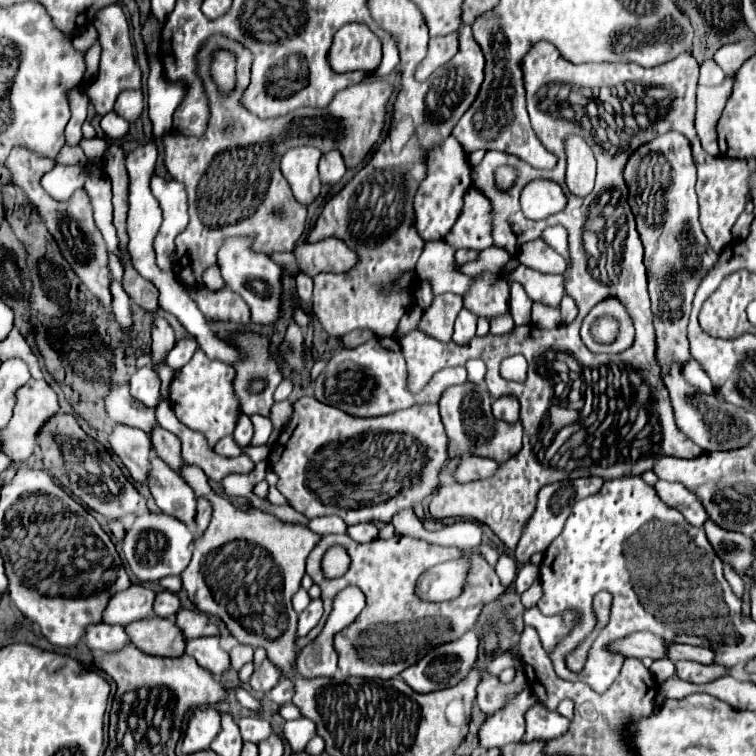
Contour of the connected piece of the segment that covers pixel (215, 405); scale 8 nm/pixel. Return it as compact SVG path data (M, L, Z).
M196 350L188 364L174 372L174 380L170 384L170 404L180 422L202 432L210 446L214 446L220 438L230 436L234 432L236 420L240 416L240 400L234 394L234 376L236 370L218 360L210 360L202 350Z

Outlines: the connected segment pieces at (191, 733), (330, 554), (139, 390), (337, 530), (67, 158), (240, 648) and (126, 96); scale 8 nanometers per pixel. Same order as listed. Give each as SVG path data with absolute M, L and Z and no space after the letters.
M212 706L194 710L186 728L182 752L194 754L208 750L212 740L218 736L218 732L220 732L220 712L216 712Z
M332 546L324 556L324 572L328 574L328 578L342 576L342 572L346 572L348 564L350 564L350 558L340 546Z
M148 366L140 368L130 378L130 394L144 406L158 406L158 396L160 396L158 374Z
M324 516L324 518L314 518L308 524L310 530L318 534L346 534L346 522L338 516Z
M64 146L56 156L56 164L62 165L85 165L86 161L80 146Z
M237 644L229 654L232 668L239 671L244 664L252 661L254 648L249 645Z
M124 90L114 104L114 112L124 120L134 122L142 112L142 90Z

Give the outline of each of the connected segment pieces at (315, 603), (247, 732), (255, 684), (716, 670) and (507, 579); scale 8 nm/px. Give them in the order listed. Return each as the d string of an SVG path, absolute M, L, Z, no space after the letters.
M312 600L310 606L298 616L298 636L306 636L322 618L324 610L322 610L322 600Z
M258 716L242 718L242 720L238 720L238 726L240 726L240 732L242 732L242 738L248 740L248 742L256 742L256 744L258 744L260 740L268 738L270 732L272 732L268 720L258 718Z
M268 658L254 670L252 678L250 678L250 686L256 692L268 692L270 688L274 688L274 684L278 684L278 680L282 680L282 672L278 672L278 666L274 666Z
M676 662L676 676L692 682L692 684L706 684L720 676L724 676L722 666L704 666L698 662Z
M502 554L498 564L496 564L496 574L500 576L504 588L508 588L514 582L514 578L516 578L516 562L510 556Z

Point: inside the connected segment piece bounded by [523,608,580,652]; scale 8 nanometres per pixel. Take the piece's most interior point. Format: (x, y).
(552, 629)

